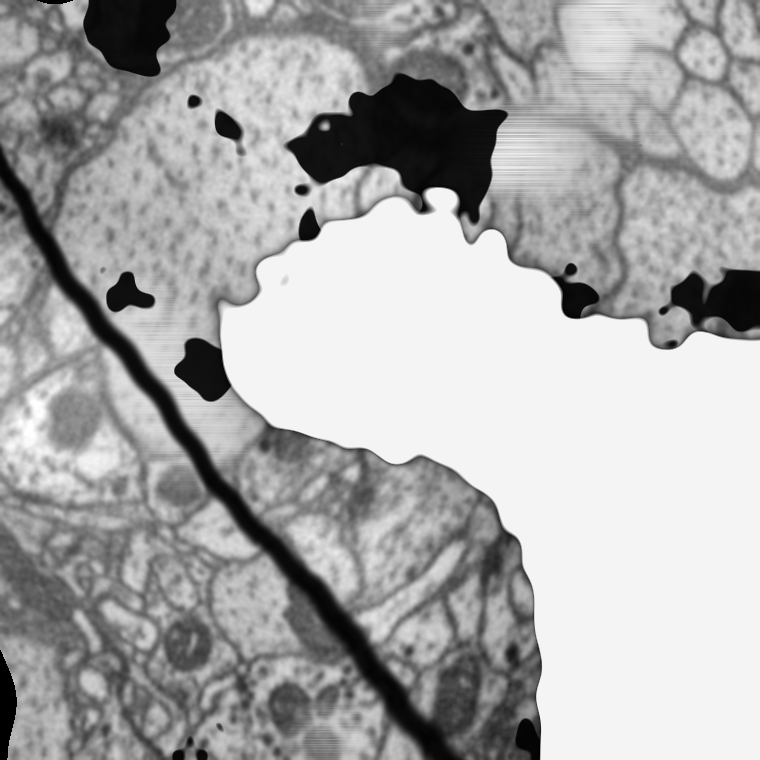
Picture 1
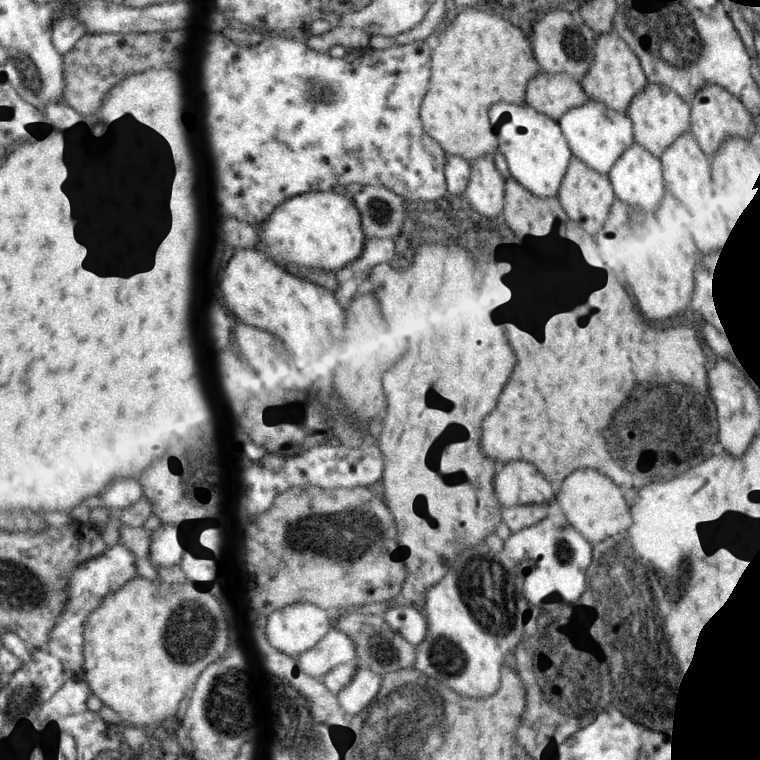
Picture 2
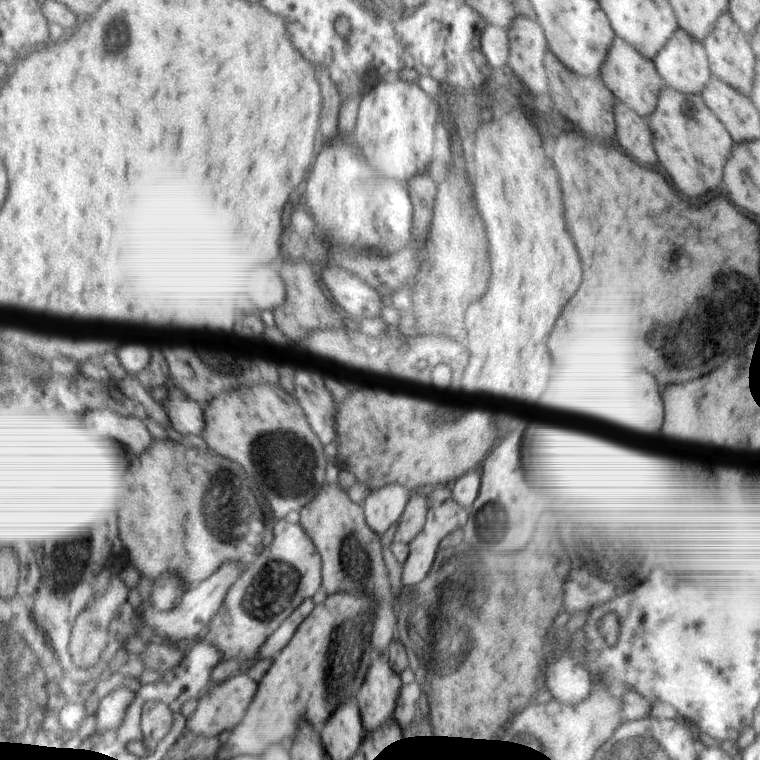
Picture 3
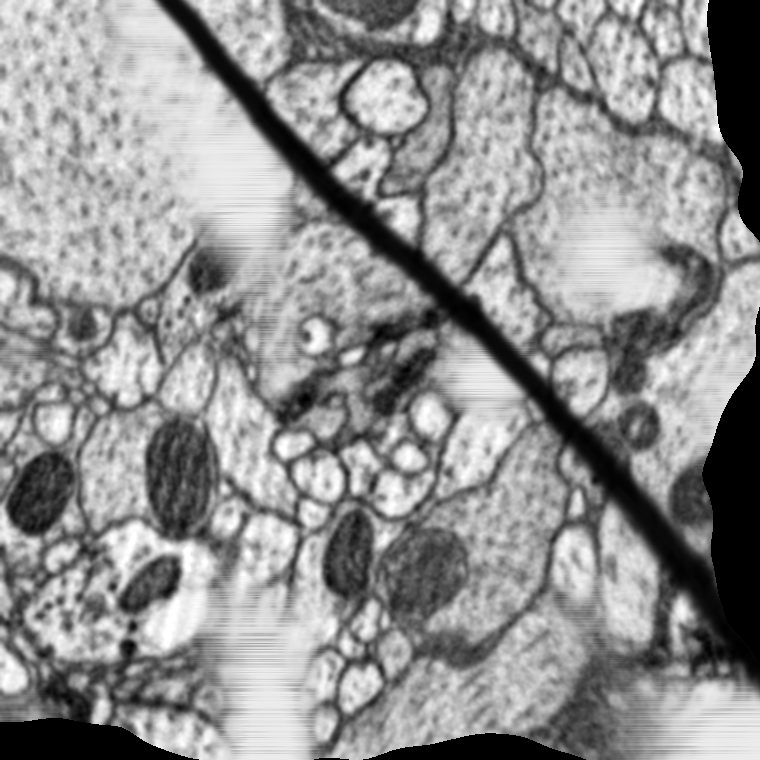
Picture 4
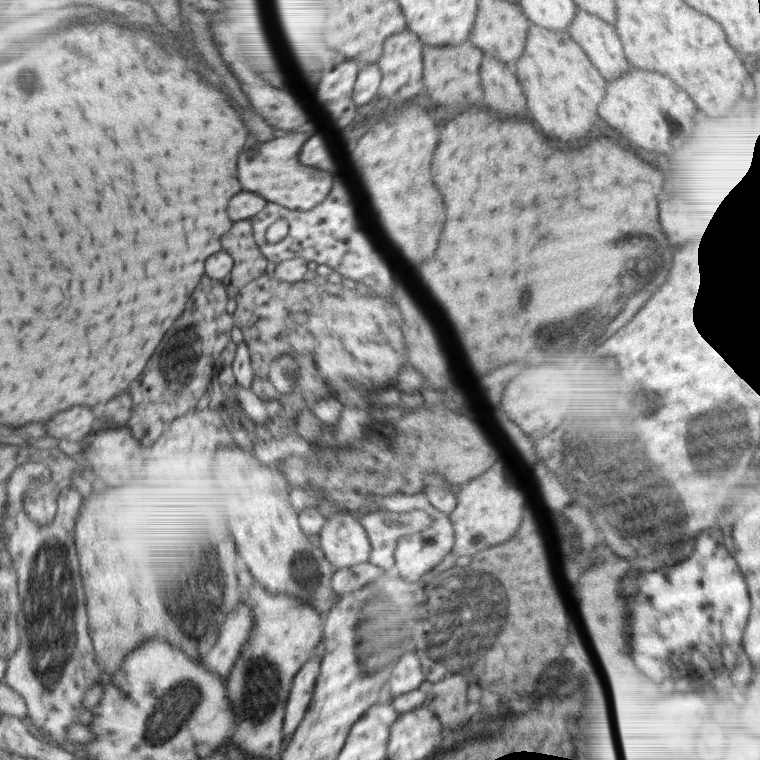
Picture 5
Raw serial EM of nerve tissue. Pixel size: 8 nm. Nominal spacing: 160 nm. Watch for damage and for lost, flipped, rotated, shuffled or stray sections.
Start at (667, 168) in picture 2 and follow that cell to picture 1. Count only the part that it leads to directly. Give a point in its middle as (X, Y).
(736, 26)

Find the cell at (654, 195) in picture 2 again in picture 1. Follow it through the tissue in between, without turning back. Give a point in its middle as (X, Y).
(701, 54)

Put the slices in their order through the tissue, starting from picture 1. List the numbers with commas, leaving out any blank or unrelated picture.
1, 4, 5, 3, 2

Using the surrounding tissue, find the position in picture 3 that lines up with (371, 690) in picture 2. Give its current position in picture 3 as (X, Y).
(427, 568)

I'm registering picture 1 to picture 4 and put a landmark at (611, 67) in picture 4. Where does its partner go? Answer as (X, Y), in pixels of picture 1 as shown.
(699, 147)

